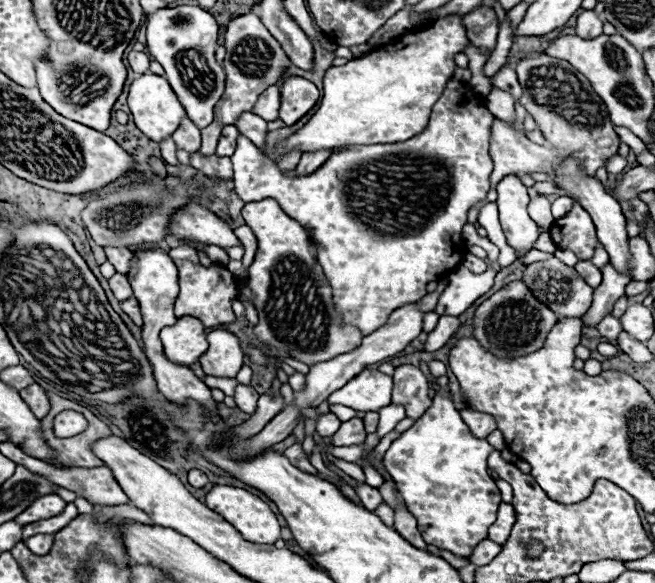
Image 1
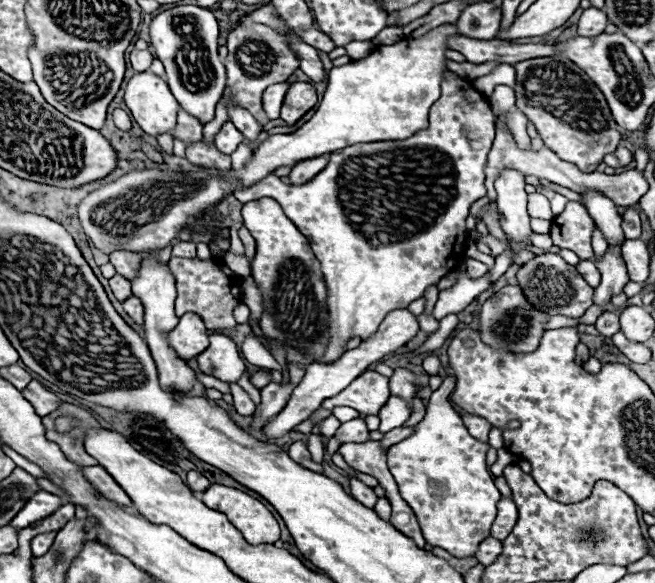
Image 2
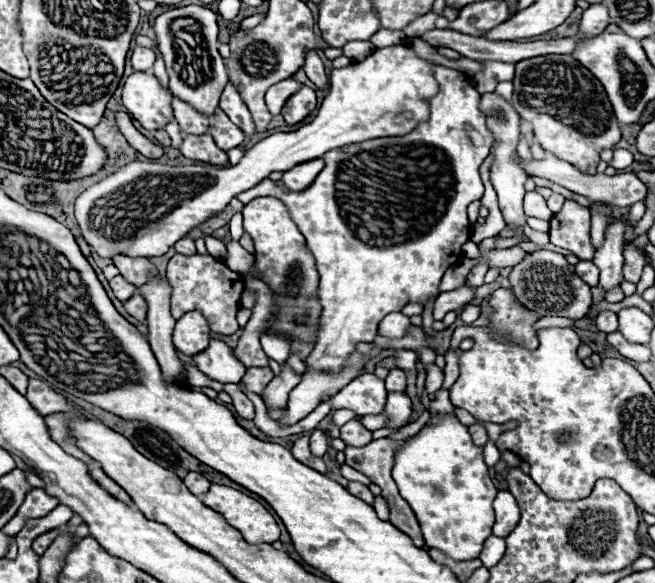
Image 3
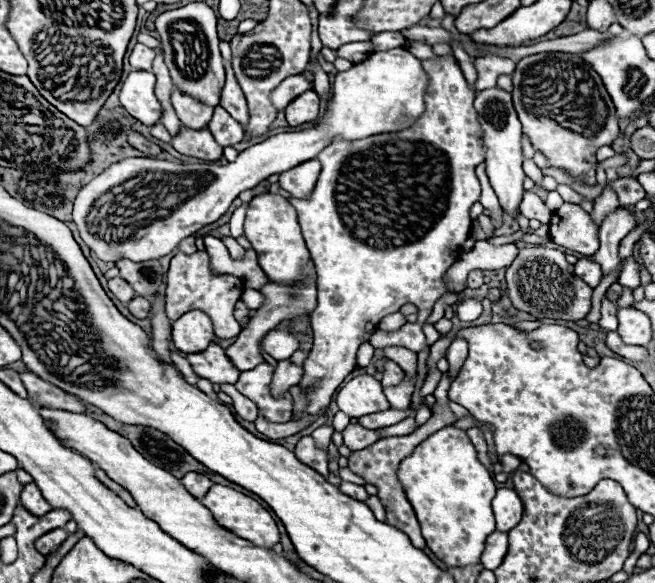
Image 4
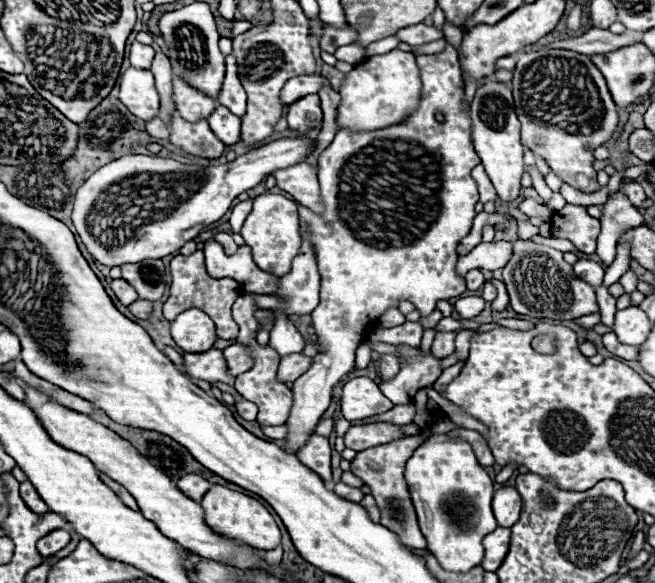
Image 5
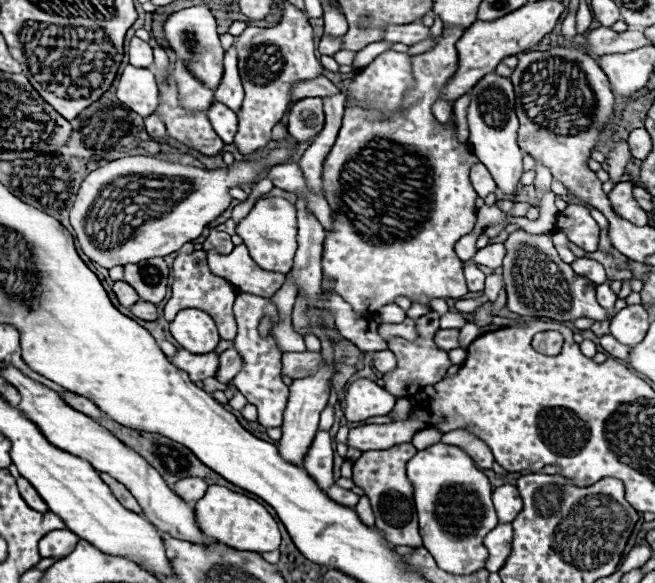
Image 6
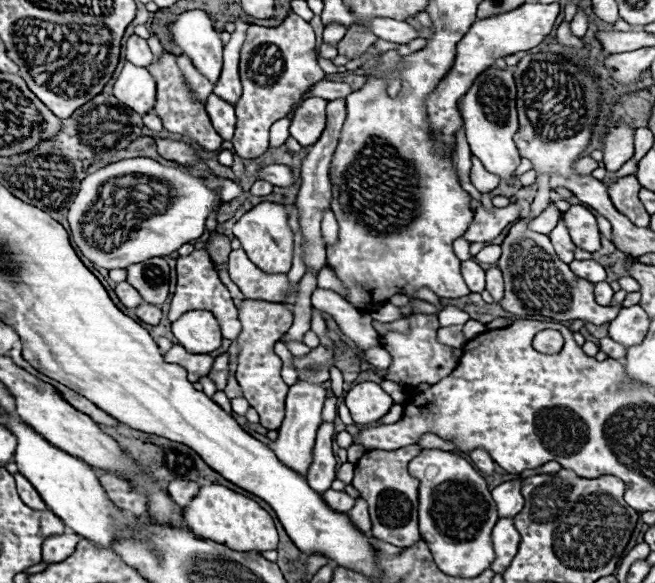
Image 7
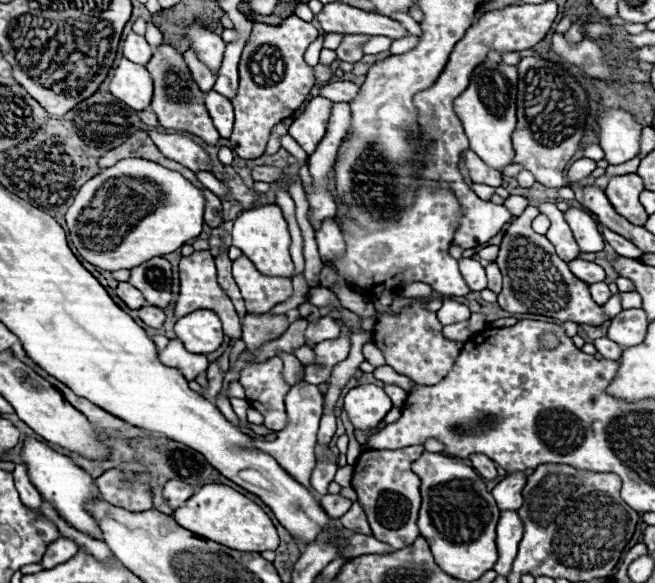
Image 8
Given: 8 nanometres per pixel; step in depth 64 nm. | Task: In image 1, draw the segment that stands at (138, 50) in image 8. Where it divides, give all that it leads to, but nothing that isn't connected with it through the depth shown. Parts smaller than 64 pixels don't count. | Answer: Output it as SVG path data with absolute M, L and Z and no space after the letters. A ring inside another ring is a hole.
M130 52L128 54L128 64L130 68L136 72L136 74L144 74L148 72L148 66L150 66L150 56L146 52Z

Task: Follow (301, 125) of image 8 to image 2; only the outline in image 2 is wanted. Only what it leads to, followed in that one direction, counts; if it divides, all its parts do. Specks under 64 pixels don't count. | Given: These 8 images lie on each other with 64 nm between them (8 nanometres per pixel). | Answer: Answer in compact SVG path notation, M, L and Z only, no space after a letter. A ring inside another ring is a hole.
M294 82L294 84L290 84L290 88L288 88L286 96L284 96L280 118L286 124L294 124L310 108L314 108L316 102L318 102L318 94L316 94L316 88L312 84L308 84L308 82Z

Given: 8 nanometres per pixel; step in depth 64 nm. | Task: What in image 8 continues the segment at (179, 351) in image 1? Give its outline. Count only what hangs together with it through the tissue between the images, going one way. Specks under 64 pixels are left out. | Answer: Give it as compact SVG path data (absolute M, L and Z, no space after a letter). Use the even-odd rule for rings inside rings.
M194 310L182 316L174 326L176 338L194 354L210 354L222 346L224 334L218 316L212 310Z

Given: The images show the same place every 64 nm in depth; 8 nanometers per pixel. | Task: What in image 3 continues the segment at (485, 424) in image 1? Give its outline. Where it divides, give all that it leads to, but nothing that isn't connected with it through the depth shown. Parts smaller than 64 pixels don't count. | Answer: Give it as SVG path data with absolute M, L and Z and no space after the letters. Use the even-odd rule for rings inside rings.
M476 422L476 424L468 426L468 430L470 430L472 440L474 440L476 446L484 446L488 442L488 434L486 434L486 428L484 428L482 422Z

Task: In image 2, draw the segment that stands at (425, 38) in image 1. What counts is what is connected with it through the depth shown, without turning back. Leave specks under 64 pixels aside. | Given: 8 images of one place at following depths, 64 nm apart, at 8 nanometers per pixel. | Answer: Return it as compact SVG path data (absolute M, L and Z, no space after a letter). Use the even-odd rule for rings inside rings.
M440 24L418 38L404 38L392 46L378 46L362 60L332 68L316 114L296 132L264 140L242 172L244 186L264 178L280 166L290 166L352 144L404 140L428 126L428 110L432 102L440 98L440 82L444 72L448 72L448 38L456 34L460 34L456 24Z

